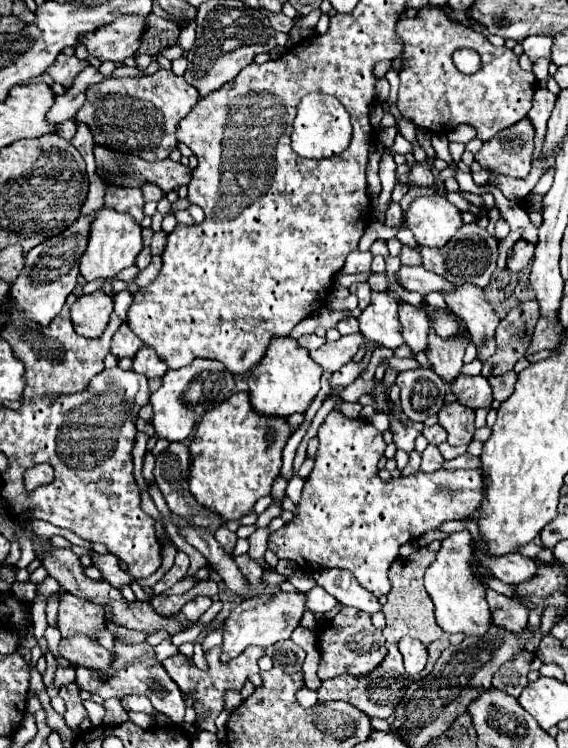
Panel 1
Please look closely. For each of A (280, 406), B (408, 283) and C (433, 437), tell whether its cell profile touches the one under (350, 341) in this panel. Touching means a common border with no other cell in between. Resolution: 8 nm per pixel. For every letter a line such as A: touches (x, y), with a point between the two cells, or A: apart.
A: touches (315, 361)
B: apart
C: apart

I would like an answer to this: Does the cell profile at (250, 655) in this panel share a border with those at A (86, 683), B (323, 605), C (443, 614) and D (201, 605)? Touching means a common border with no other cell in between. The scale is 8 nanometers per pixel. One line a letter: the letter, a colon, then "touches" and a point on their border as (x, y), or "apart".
A: touches (171, 678)
B: apart
C: apart
D: apart

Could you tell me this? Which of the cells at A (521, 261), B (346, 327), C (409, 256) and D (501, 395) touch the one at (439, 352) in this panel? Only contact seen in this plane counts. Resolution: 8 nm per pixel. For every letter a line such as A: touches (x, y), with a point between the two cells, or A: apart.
A: apart
B: apart
C: apart
D: apart

